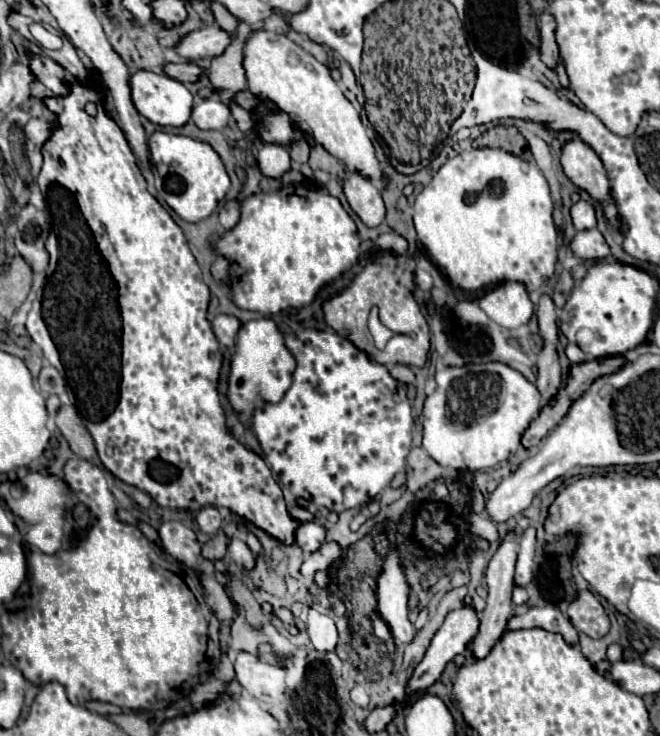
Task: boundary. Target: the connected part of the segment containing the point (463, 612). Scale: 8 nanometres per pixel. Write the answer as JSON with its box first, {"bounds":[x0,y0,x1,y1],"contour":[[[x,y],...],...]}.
{"bounds":[406,607,478,697],"contour":[[[464,607],[448,613],[446,621],[434,635],[424,659],[414,669],[408,681],[408,687],[406,687],[408,697],[418,691],[426,691],[430,685],[434,685],[440,673],[444,671],[446,663],[466,649],[466,645],[476,635],[476,629],[478,629],[478,619],[474,609]]]}

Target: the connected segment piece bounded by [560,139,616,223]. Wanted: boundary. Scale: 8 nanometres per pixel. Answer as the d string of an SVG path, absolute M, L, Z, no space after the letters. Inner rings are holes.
M570 139L562 145L560 163L566 177L576 187L586 189L594 199L598 199L604 205L604 215L610 219L610 223L616 223L616 207L610 199L608 177L596 151L582 139Z

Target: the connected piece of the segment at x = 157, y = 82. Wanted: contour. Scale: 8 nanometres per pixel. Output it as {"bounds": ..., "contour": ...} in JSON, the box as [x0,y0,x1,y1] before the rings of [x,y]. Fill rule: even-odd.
{"bounds":[130,71,192,127],"contour":[[[136,71],[130,77],[130,89],[132,89],[134,107],[148,121],[162,127],[182,127],[188,123],[190,111],[192,111],[192,93],[180,81],[152,71]]]}

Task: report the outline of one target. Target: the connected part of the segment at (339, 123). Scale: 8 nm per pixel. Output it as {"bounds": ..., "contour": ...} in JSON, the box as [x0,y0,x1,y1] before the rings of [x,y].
{"bounds":[244,31,382,179],"contour":[[[260,31],[246,41],[244,69],[250,91],[256,97],[264,99],[266,103],[274,103],[282,111],[302,121],[306,129],[310,129],[314,141],[324,145],[332,155],[336,155],[348,171],[360,171],[370,179],[382,177],[374,147],[366,135],[366,127],[362,125],[358,111],[330,77],[326,65],[302,51],[286,35]]]}

